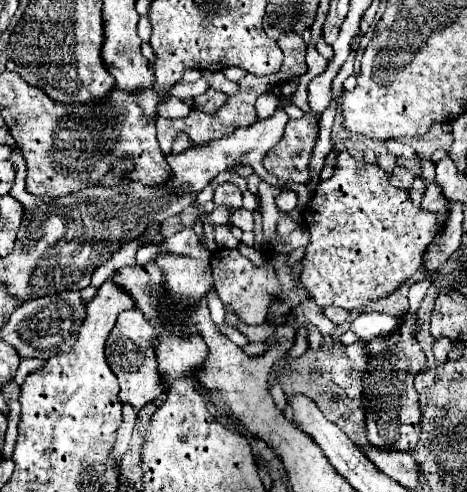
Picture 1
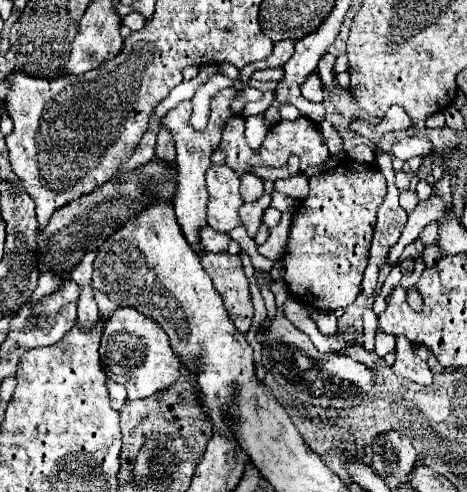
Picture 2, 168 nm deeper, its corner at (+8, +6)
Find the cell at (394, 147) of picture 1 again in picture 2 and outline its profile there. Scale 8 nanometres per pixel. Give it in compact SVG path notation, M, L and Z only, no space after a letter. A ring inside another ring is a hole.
M408 136L394 142L392 154L400 160L408 160L412 156L428 156L432 152L432 142L422 136Z

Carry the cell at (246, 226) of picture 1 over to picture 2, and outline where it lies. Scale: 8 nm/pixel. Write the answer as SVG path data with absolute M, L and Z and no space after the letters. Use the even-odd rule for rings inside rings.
M262 194L256 202L246 202L242 208L240 208L240 218L242 218L242 224L244 228L248 230L248 236L256 236L260 224L262 224L262 216L264 216L264 210L270 206L270 194Z

